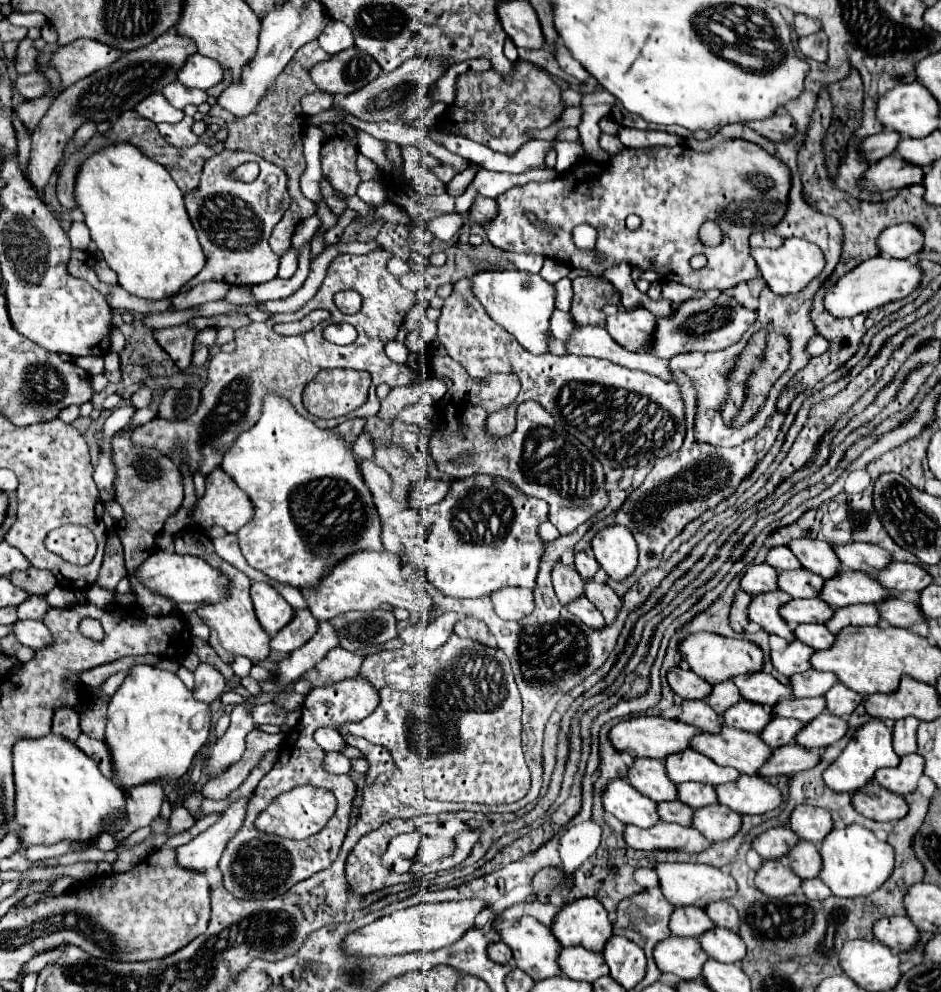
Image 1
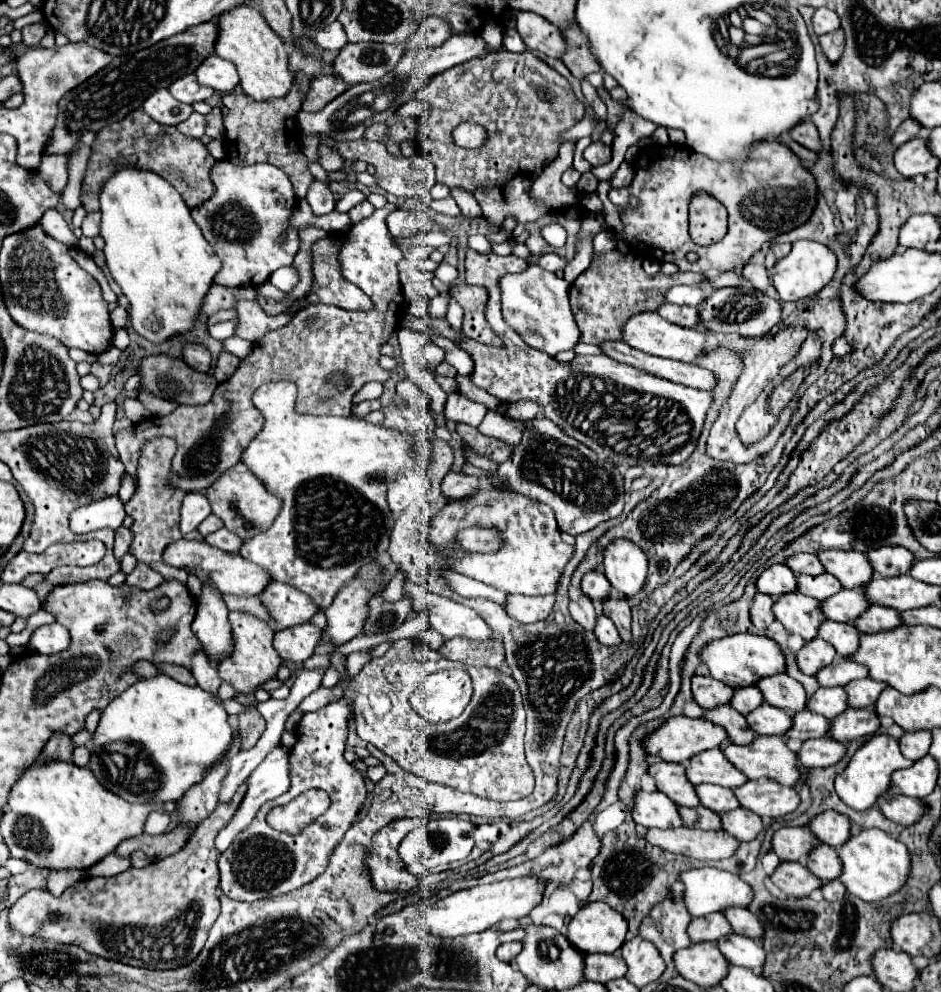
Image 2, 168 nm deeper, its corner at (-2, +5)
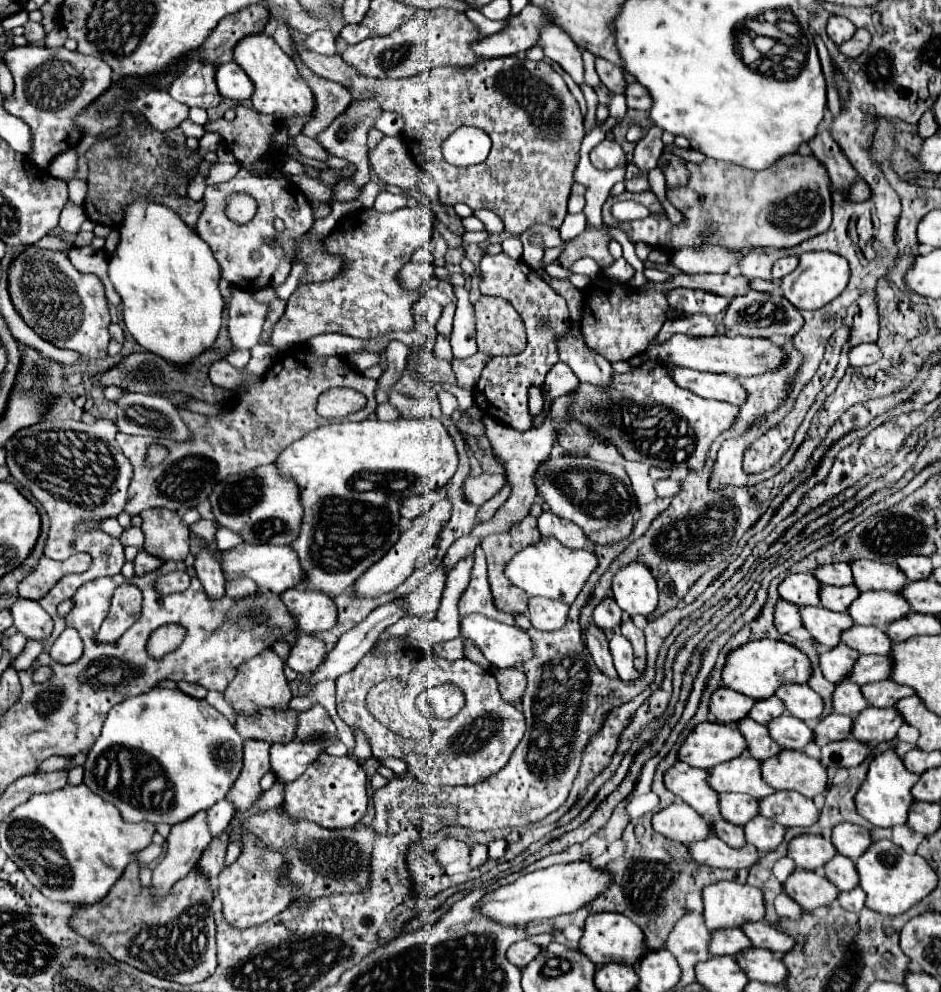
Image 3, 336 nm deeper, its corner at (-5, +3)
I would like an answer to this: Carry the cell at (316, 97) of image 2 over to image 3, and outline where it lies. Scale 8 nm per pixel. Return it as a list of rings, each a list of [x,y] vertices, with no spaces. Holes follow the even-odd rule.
[[[294,51],[294,63],[298,67],[298,73],[302,75],[302,79],[308,83],[308,87],[312,89],[314,93],[314,99],[316,99],[316,105],[314,105],[314,113],[310,117],[310,121],[304,125],[302,133],[306,137],[312,137],[316,139],[316,135],[320,131],[324,131],[332,119],[340,113],[344,113],[344,109],[348,107],[348,103],[352,103],[352,95],[350,91],[346,91],[344,85],[340,83],[334,83],[334,81],[328,81],[316,73],[312,73],[298,57],[298,53]]]

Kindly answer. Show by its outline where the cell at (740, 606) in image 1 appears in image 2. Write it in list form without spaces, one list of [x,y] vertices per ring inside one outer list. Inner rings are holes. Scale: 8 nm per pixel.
[[[765,593],[755,595],[755,601],[751,605],[751,621],[757,629],[765,631],[775,621],[773,603],[775,603],[775,599],[771,595],[765,595]]]

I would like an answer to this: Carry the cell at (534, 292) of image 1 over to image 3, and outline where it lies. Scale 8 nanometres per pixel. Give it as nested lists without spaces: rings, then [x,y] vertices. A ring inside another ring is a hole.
[[[572,327],[572,331],[560,337],[558,357],[566,365],[570,365],[570,369],[576,373],[580,381],[598,383],[598,385],[610,383],[610,375],[612,375],[610,363],[602,355],[596,355],[596,351],[592,351],[586,345],[580,329]]]

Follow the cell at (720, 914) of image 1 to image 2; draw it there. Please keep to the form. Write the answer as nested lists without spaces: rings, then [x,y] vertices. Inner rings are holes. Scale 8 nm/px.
[[[727,909],[725,917],[733,925],[735,933],[751,937],[751,939],[763,939],[763,935],[765,935],[763,925],[749,909]]]

